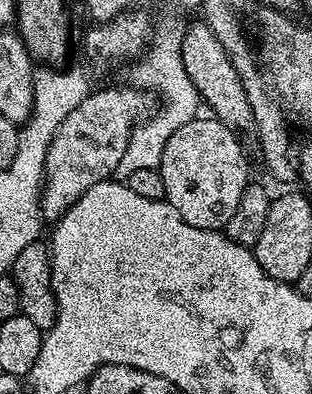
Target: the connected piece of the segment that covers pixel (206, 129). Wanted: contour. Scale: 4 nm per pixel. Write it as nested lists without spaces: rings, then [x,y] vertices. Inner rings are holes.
[[[197,117],[190,120],[186,125],[182,125],[182,129],[178,129],[178,133],[174,133],[174,137],[170,137],[170,141],[166,141],[166,149],[162,149],[158,170],[162,182],[166,185],[164,199],[178,213],[178,217],[186,221],[186,225],[194,225],[207,231],[224,231],[230,217],[234,217],[238,200],[242,198],[242,193],[250,182],[248,159],[236,140],[239,139],[237,132],[231,131],[215,117],[207,118]]]

